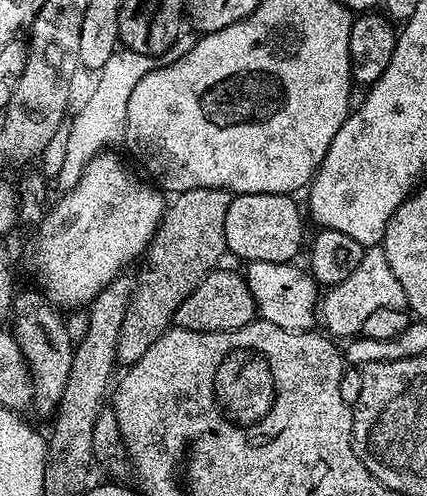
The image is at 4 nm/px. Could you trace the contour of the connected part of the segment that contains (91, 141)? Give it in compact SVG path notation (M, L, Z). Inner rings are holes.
M119 48L110 57L108 64L104 64L104 68L97 71L98 83L91 88L86 103L78 110L78 115L69 119L68 129L65 131L66 151L63 152L62 163L58 166L58 182L63 191L72 189L78 183L84 168L94 159L95 154L113 147L110 146L113 142L123 141L128 96L132 96L132 88L136 88L136 84L140 84L140 80L144 80L148 72L160 68L163 64L163 59L159 56L144 56L140 52Z

